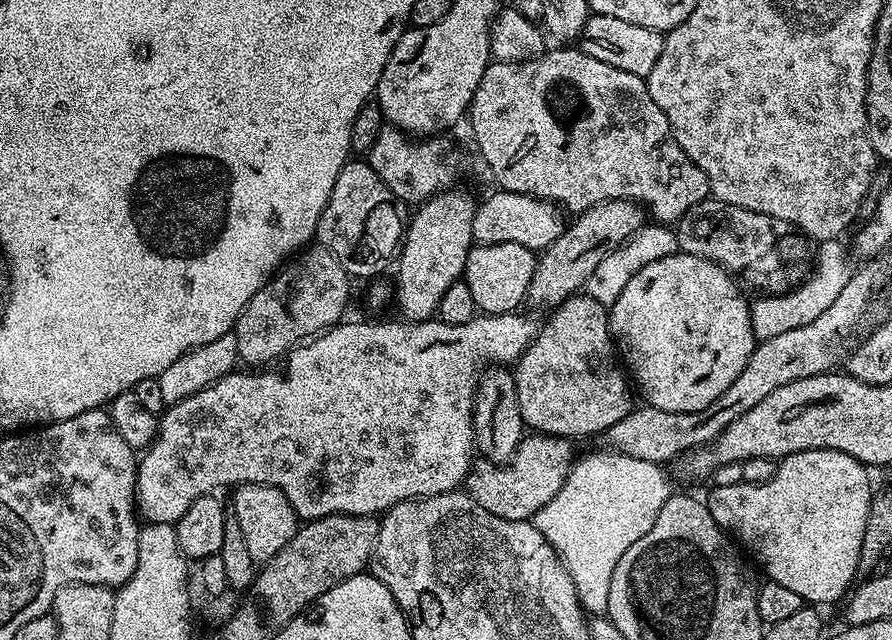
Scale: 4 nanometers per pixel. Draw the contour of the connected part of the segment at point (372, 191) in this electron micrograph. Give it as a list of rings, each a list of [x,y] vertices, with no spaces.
[[[349,159],[348,163],[342,166],[338,174],[338,182],[334,182],[334,190],[320,215],[315,235],[319,247],[330,249],[341,262],[345,262],[346,270],[349,268],[360,270],[360,266],[356,266],[356,258],[353,258],[352,251],[359,244],[365,243],[364,231],[371,212],[379,204],[389,203],[389,200],[388,187],[382,182],[382,178],[378,178],[378,174],[374,174],[372,167],[363,159]]]

